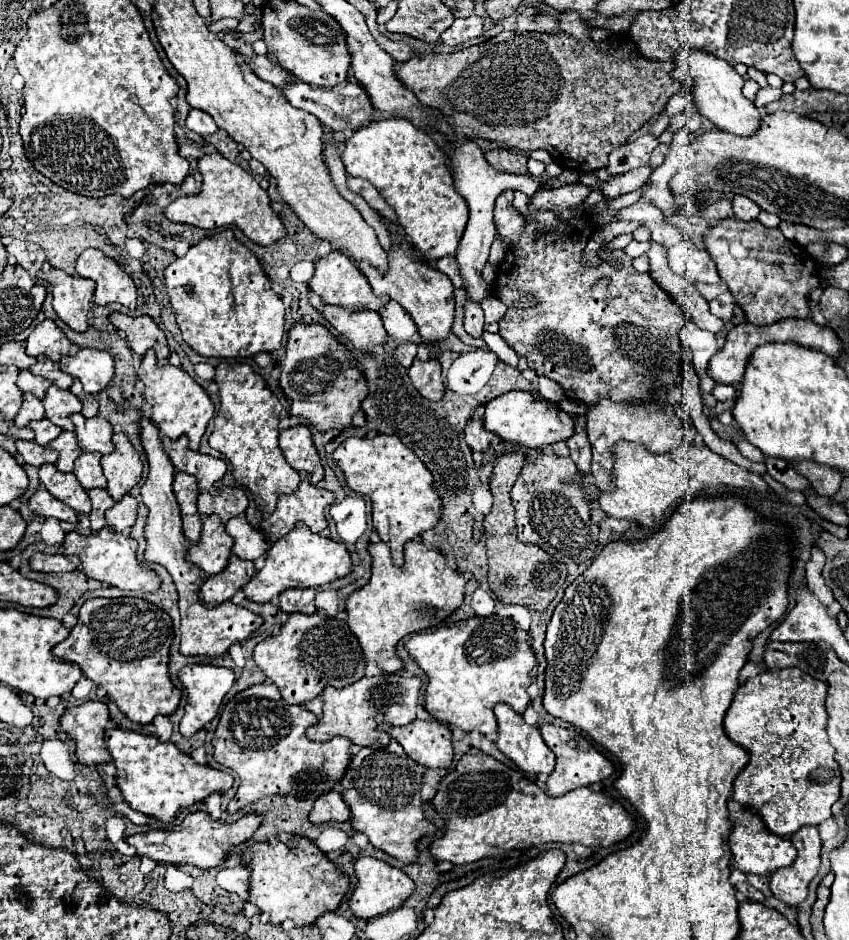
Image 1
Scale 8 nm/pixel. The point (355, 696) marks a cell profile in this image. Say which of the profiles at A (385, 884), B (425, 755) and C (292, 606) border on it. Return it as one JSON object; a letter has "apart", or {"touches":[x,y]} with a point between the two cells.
{"A":"apart","B":{"touches":[395,725]},"C":"apart"}

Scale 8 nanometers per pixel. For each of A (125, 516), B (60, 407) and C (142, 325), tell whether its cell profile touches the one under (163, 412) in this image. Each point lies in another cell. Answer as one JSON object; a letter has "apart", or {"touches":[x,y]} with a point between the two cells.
{"A":"apart","B":"apart","C":{"touches":[154,352]}}

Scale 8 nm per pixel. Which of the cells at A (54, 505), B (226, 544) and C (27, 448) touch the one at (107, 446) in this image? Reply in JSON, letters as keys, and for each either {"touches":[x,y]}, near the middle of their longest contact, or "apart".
{"A":"apart","B":"apart","C":"apart"}

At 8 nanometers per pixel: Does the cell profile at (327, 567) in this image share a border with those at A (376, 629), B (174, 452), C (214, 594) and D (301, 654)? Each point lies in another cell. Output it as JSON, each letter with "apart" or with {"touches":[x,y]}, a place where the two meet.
{"A":"apart","B":"apart","C":{"touches":[248,582]},"D":"apart"}

